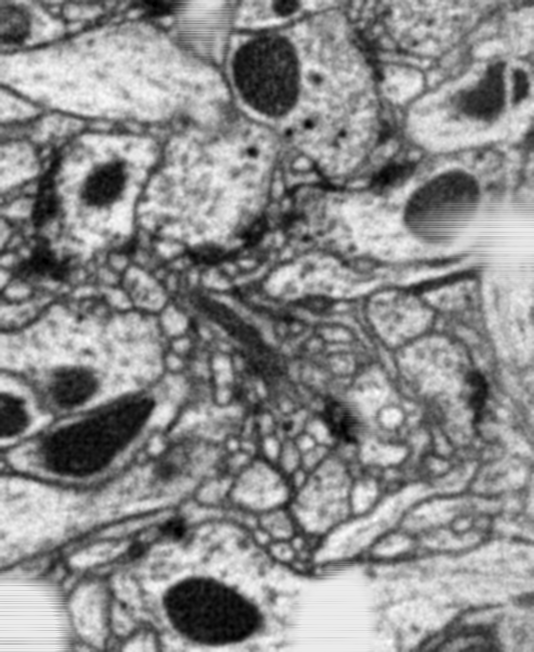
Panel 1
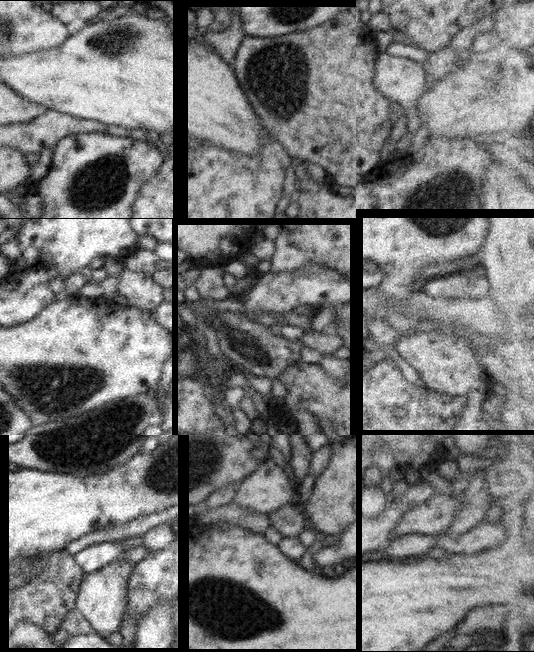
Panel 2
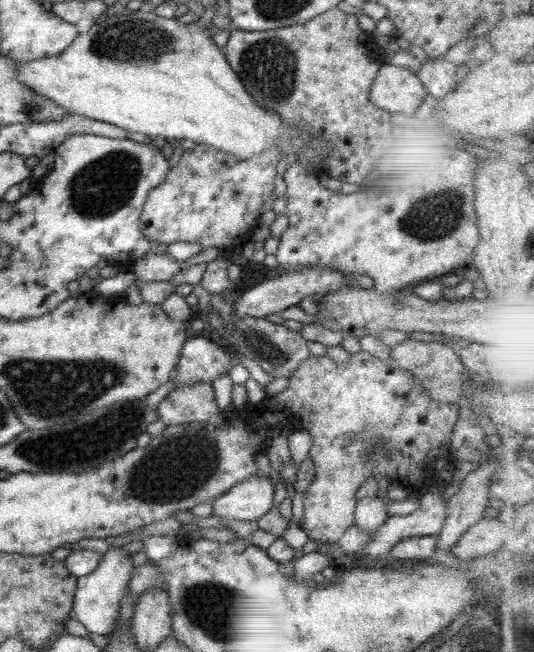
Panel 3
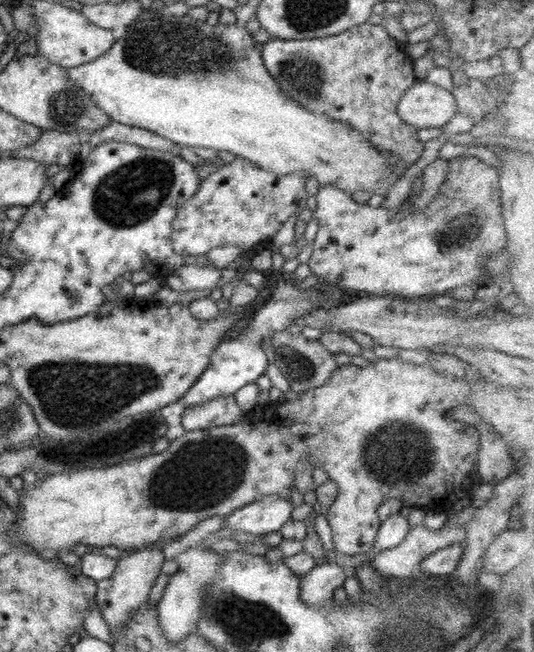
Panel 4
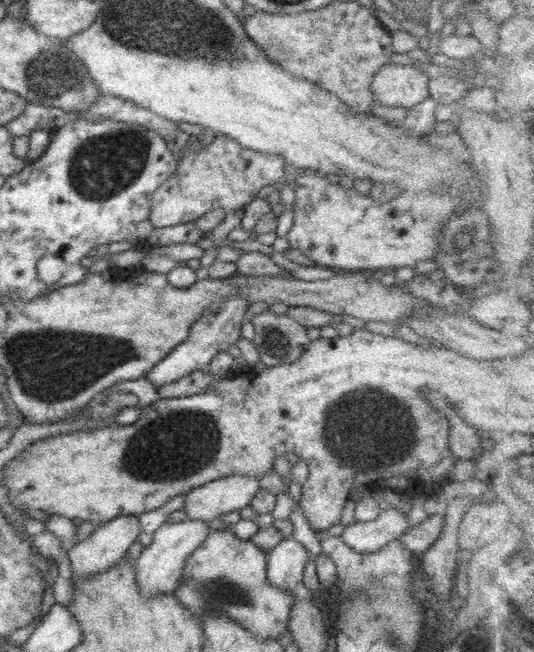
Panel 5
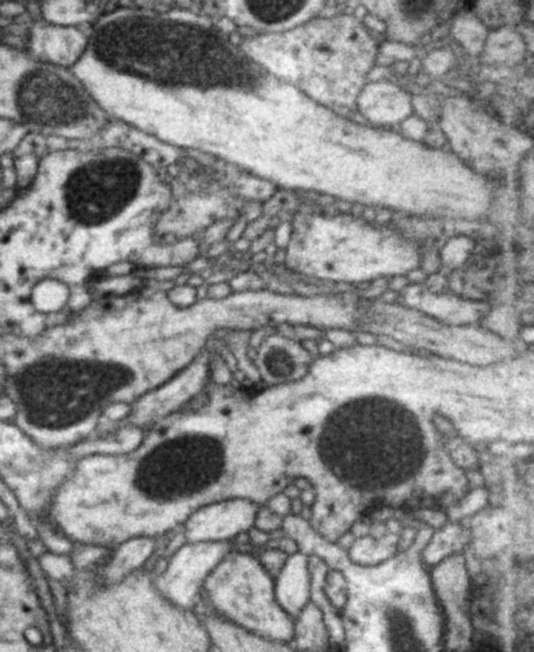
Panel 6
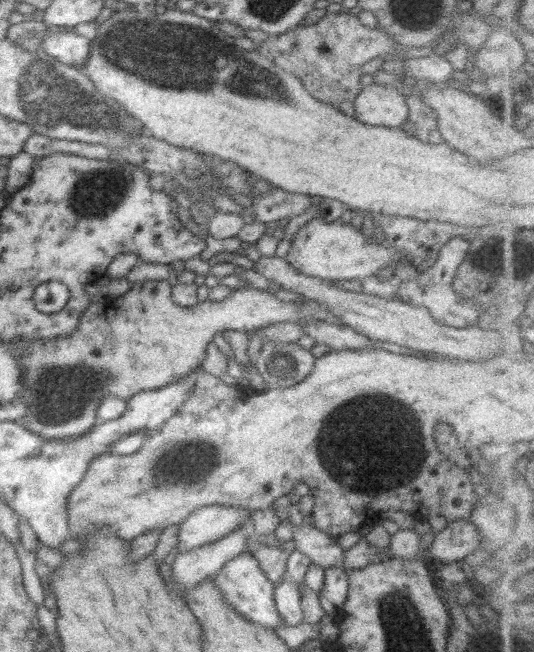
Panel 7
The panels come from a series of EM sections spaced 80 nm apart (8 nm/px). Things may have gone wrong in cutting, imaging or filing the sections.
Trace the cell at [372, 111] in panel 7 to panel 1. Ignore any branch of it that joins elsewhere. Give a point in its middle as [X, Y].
[397, 85]

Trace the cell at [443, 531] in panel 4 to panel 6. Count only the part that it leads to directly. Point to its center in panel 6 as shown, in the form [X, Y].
[366, 551]

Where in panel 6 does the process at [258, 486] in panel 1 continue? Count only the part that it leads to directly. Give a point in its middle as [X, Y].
[223, 521]

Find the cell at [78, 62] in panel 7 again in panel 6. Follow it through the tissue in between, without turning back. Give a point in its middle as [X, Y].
[61, 46]

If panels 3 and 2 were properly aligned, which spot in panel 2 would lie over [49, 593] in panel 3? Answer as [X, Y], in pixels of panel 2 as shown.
[57, 589]

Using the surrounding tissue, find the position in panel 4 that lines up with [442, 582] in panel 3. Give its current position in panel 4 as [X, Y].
[463, 595]

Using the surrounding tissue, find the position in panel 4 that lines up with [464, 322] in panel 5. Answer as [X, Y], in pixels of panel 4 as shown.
[490, 345]

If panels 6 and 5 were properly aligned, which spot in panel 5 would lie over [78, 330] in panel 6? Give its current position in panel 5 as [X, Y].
[79, 305]

